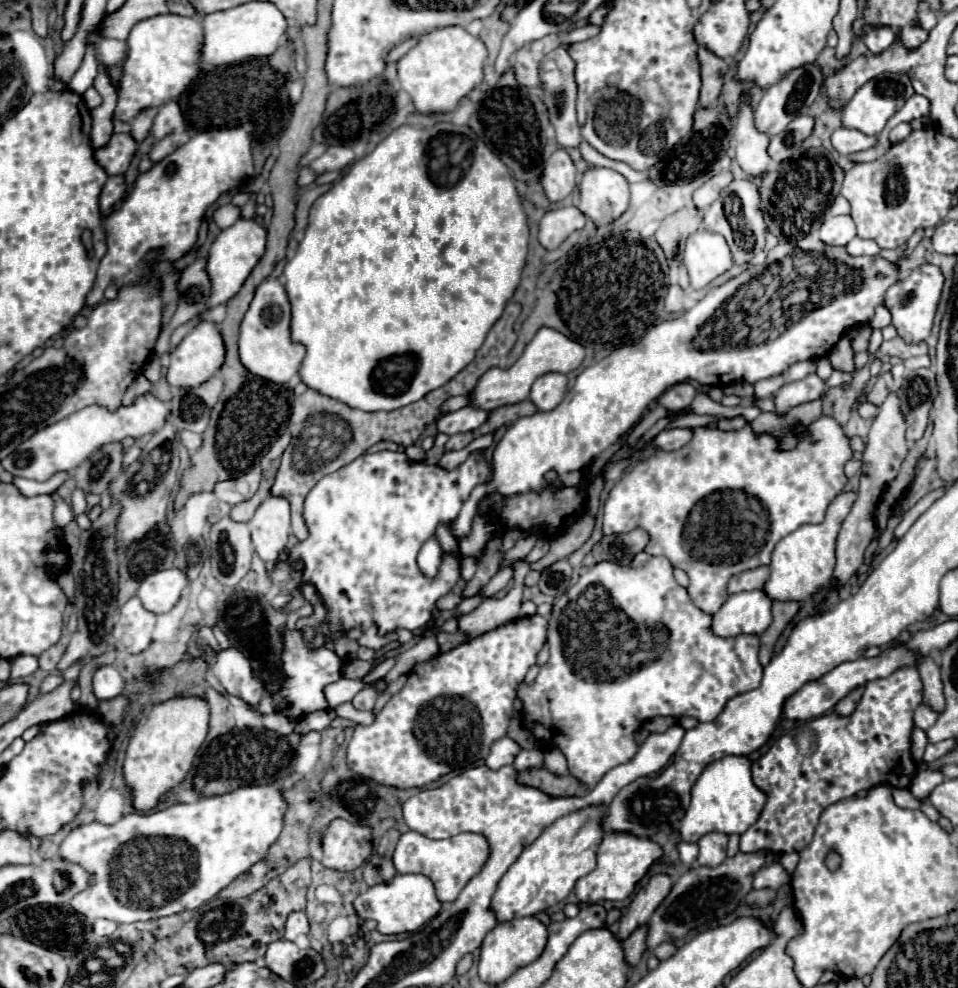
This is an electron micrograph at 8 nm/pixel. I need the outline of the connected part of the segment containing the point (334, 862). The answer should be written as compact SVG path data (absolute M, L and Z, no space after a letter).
M343 818L333 820L323 836L323 866L351 872L359 868L373 852L373 830Z

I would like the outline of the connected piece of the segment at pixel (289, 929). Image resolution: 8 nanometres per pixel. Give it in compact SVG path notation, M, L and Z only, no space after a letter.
M291 912L284 928L284 936L281 940L295 940L301 934L309 934L309 920L305 912Z

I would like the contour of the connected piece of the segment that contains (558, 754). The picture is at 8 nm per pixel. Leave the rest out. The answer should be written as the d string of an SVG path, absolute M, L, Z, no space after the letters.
M559 748L545 752L545 768L549 768L551 772L567 772L565 754Z

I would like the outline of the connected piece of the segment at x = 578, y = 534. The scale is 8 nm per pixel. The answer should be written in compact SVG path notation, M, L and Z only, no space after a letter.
M583 514L583 516L573 524L573 528L565 530L563 534L555 536L555 538L549 542L549 544L551 544L549 552L547 552L539 562L531 564L531 568L541 572L541 570L549 568L553 562L563 560L563 558L567 558L569 554L573 554L577 548L581 548L581 546L589 540L589 536L591 536L591 532L593 532L593 526L595 526L595 518L593 518L591 514Z

